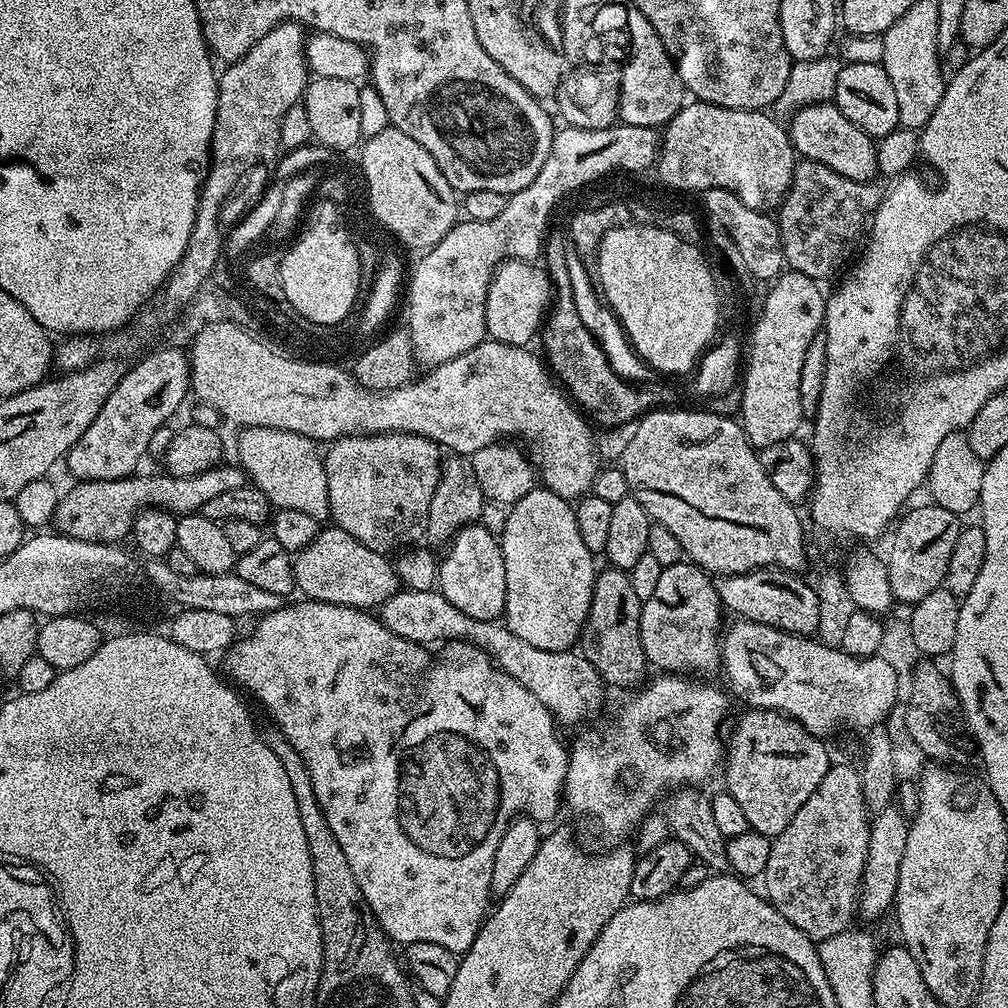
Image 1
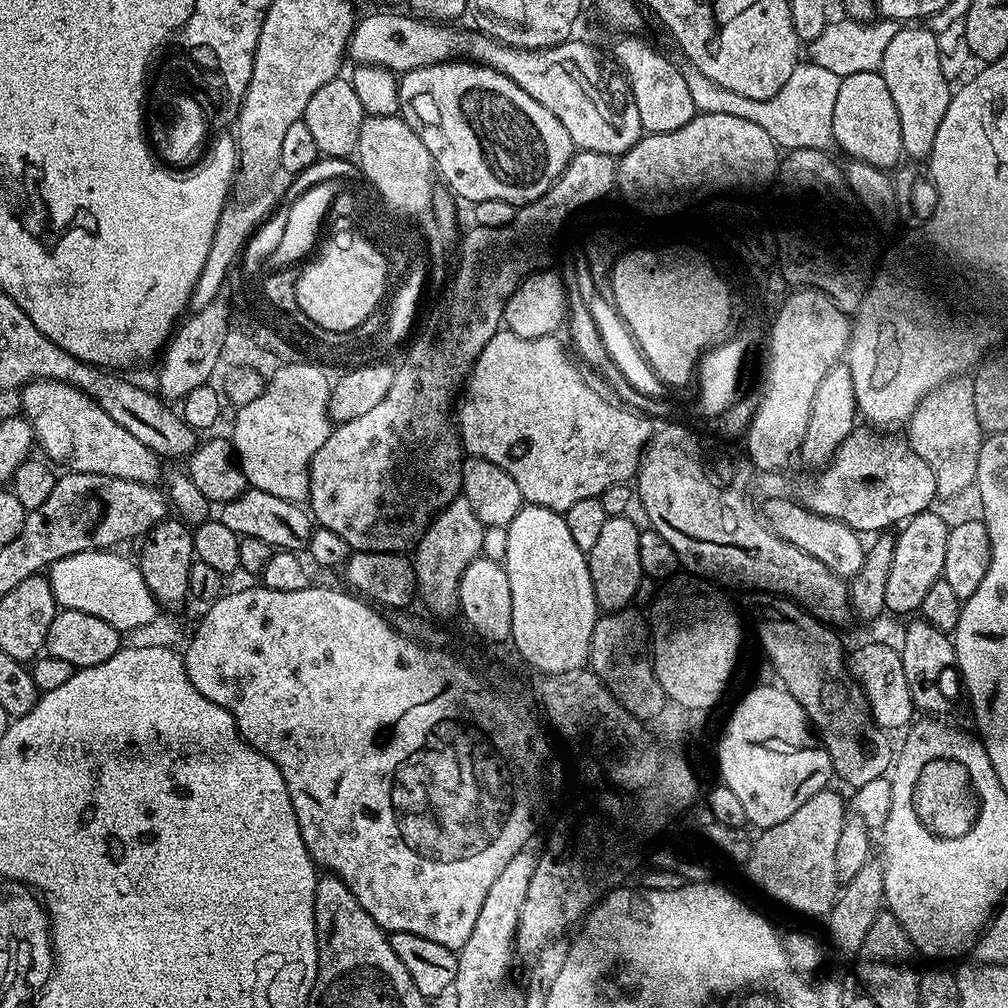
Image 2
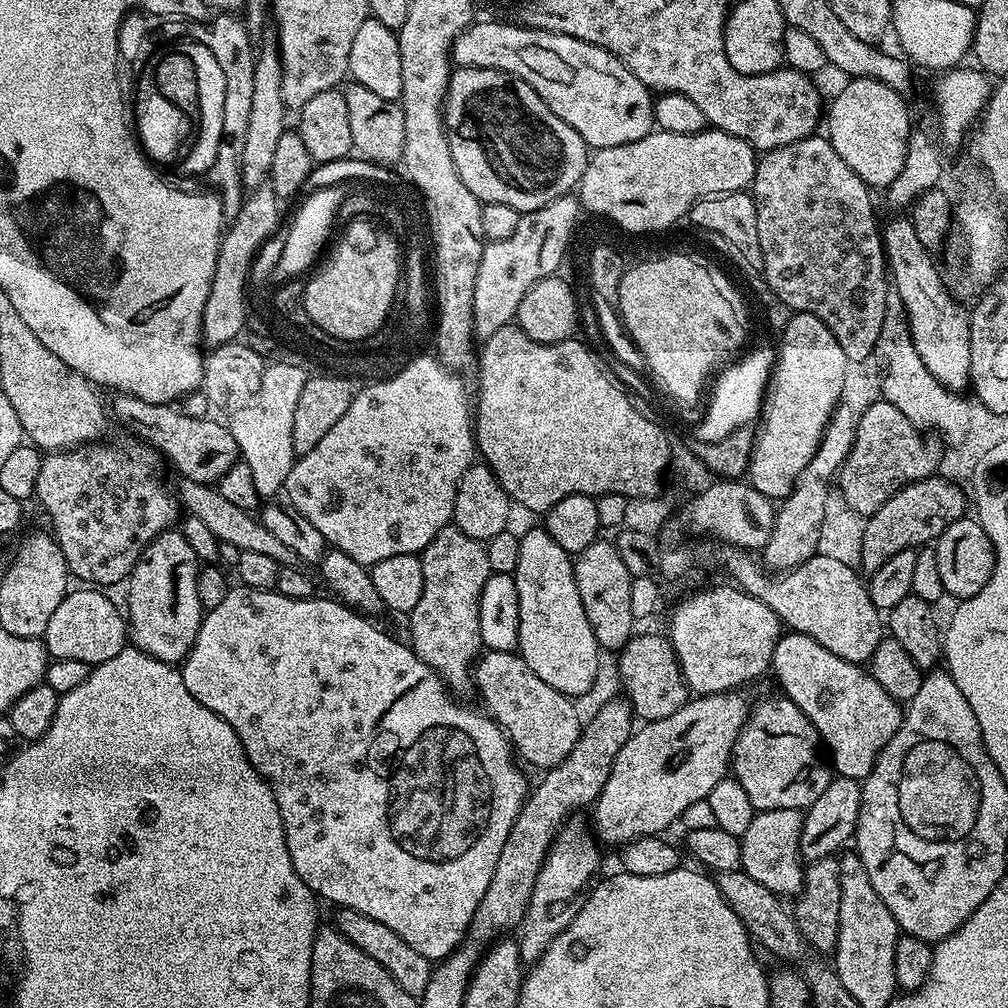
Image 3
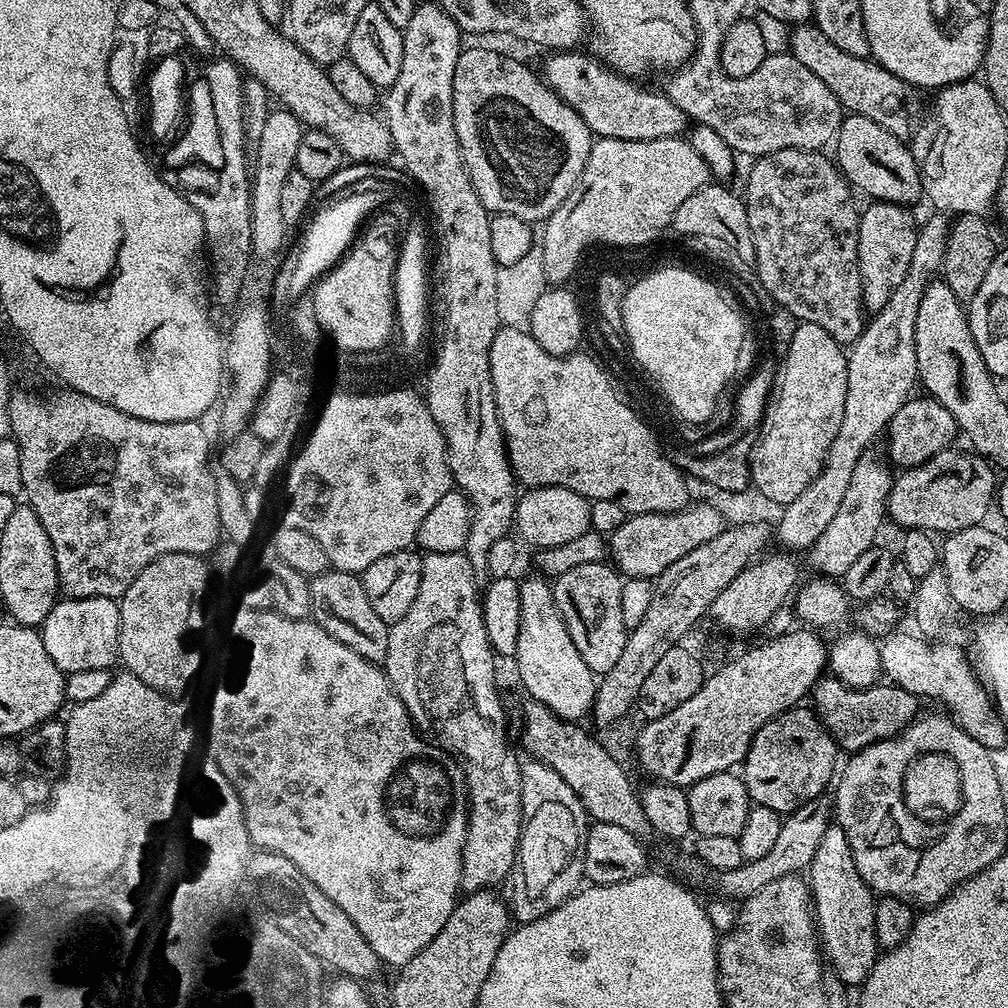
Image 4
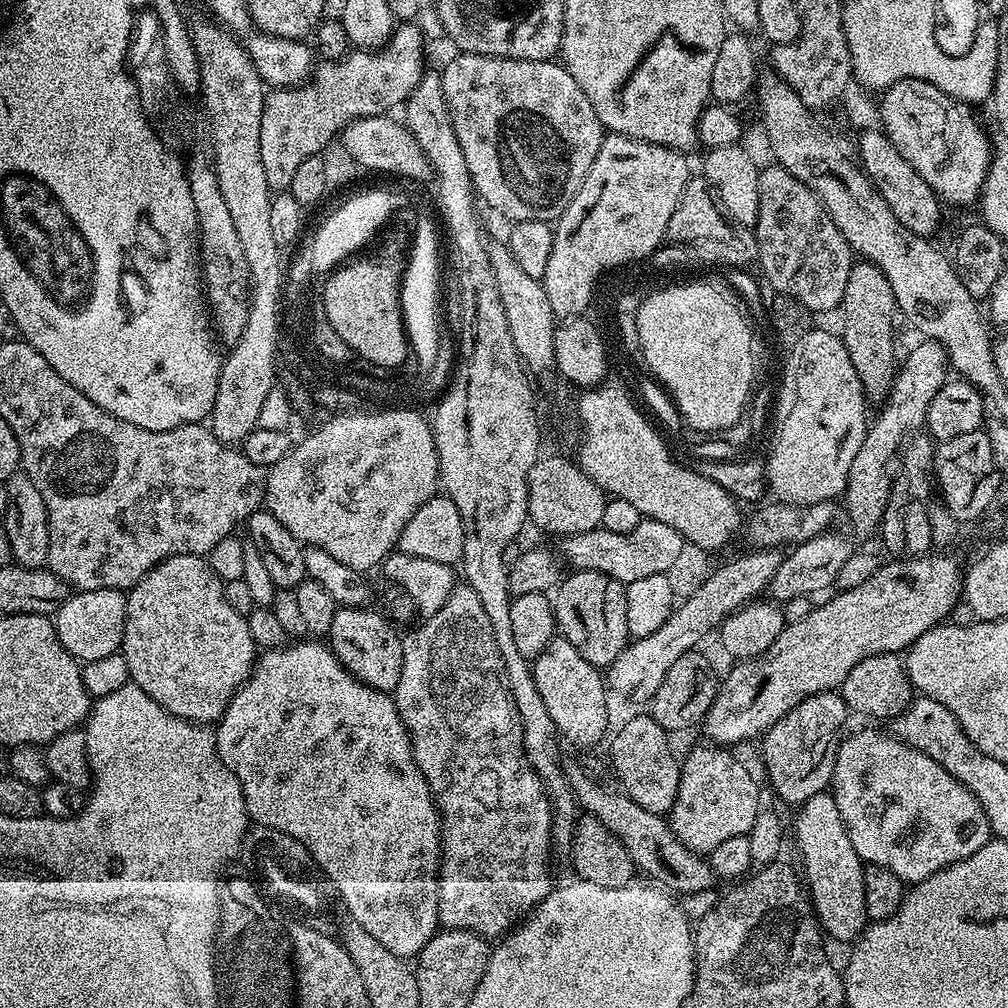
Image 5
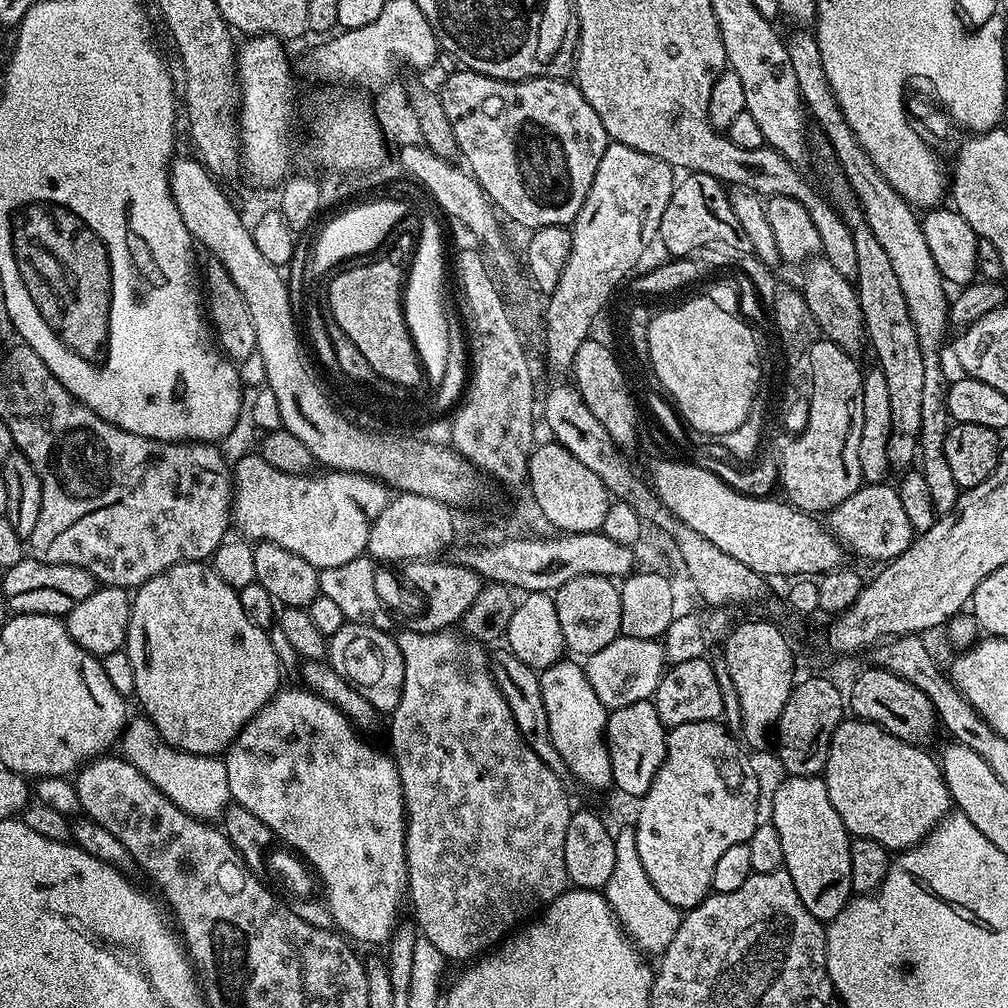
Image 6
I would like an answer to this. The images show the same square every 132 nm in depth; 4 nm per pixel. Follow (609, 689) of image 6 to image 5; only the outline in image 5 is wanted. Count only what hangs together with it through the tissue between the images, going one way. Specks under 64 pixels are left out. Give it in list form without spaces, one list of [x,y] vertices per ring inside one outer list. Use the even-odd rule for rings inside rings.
[[[758,548],[748,550],[745,556],[736,556],[733,560],[726,561],[721,568],[713,567],[698,588],[673,607],[670,618],[666,622],[662,622],[660,629],[654,630],[654,634],[646,634],[646,638],[641,640],[633,639],[622,650],[622,654],[618,654],[618,658],[614,658],[614,662],[606,669],[607,687],[613,693],[616,691],[618,695],[629,696],[632,700],[651,701],[658,686],[662,686],[662,678],[666,678],[666,670],[670,670],[670,666],[674,666],[674,662],[678,662],[678,658],[682,658],[682,654],[693,651],[699,645],[696,643],[703,636],[708,636],[711,632],[713,635],[719,629],[724,617],[757,599],[767,589],[769,582],[774,578],[774,570],[778,570],[781,555],[782,552],[779,548]]]

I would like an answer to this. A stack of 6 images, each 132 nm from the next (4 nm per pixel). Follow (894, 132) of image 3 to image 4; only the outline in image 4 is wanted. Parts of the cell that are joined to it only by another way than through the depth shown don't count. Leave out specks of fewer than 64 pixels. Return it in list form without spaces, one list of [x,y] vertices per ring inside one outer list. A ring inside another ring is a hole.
[[[848,114],[843,117],[840,131],[834,139],[834,159],[844,174],[844,179],[852,185],[853,189],[865,192],[866,195],[872,196],[873,201],[885,200],[891,204],[903,204],[905,206],[915,205],[916,199],[921,199],[922,189],[920,187],[920,165],[912,156],[912,149],[901,137],[895,136],[878,122],[870,122],[870,118]]]

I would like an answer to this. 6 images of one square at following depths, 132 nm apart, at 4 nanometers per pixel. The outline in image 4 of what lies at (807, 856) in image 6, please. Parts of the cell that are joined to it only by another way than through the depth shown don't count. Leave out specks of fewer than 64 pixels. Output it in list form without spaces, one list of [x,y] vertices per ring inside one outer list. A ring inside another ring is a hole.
[[[833,826],[822,834],[818,854],[814,854],[812,865],[806,869],[806,879],[812,889],[812,905],[823,955],[832,959],[829,960],[830,967],[842,982],[849,986],[863,985],[878,955],[874,930],[877,897],[862,874],[858,874],[850,842],[846,842],[846,834],[840,827]]]

